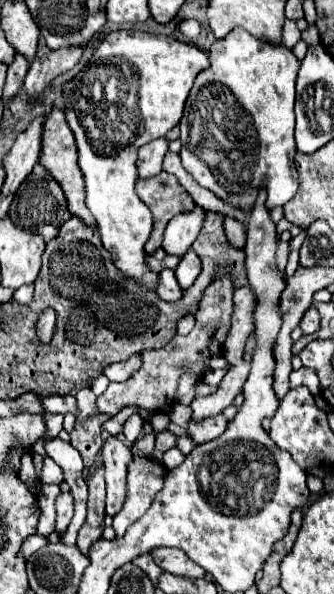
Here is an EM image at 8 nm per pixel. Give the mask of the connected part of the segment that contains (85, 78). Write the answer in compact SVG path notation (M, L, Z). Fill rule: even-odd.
M117 30L109 32L99 48L95 50L91 62L79 72L73 80L63 84L63 102L65 102L65 120L77 140L79 168L85 178L87 190L87 208L91 210L103 246L111 252L113 264L123 270L127 276L135 278L139 284L147 288L157 286L157 274L145 266L145 242L151 234L151 212L145 202L135 194L135 182L139 180L137 172L137 150L161 136L165 136L173 126L179 124L187 94L193 86L195 76L209 66L207 56L193 44L179 42L171 36L149 34L149 32L127 32ZM121 78L121 88L105 88L107 82L115 82Z

